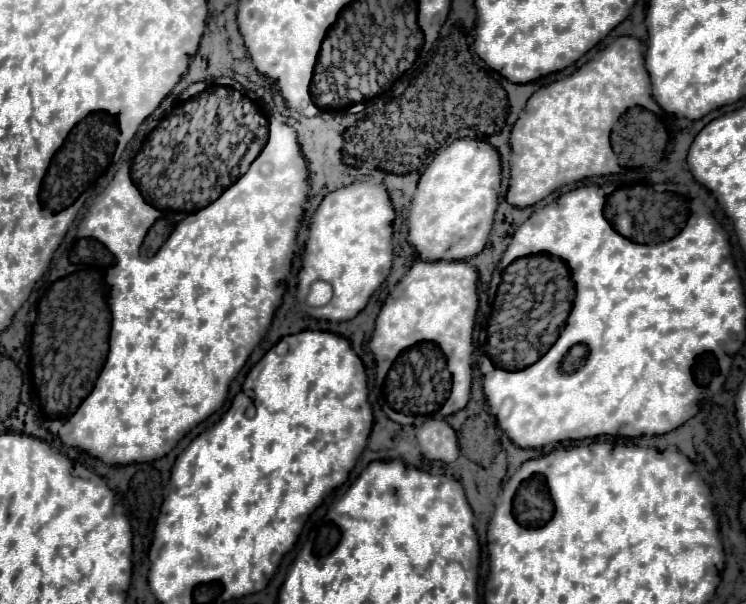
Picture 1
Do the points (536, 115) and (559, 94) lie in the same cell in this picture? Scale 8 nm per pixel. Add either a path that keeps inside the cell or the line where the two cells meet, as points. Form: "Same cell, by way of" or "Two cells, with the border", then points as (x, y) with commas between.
Same cell, by way of (552, 105)

